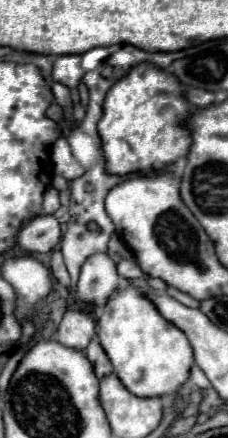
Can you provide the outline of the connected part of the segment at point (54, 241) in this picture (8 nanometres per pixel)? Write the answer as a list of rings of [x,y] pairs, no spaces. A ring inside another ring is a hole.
[[[38,215],[18,233],[18,245],[24,253],[46,253],[58,247],[60,237],[62,229],[56,217]]]

